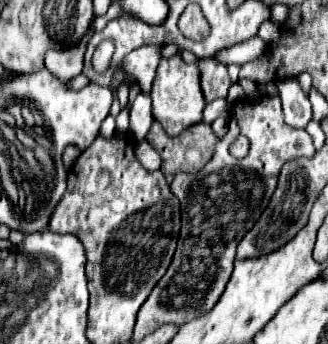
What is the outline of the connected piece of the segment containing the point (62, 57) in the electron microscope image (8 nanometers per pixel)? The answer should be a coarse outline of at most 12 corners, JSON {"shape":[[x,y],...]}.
{"shape":[[88,32],[70,48],[51,51],[46,68],[62,82],[82,72],[82,56],[94,34]]}

